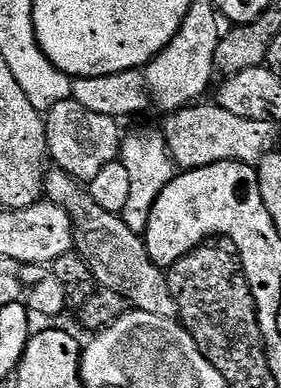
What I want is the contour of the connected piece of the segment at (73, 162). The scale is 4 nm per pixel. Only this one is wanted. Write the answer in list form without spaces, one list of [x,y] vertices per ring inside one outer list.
[[[66,98],[61,104],[53,104],[53,108],[46,111],[45,121],[47,124],[47,152],[50,161],[58,169],[65,171],[80,183],[89,184],[105,164],[116,161],[121,149],[120,123],[109,116],[100,116],[97,112],[89,112],[89,108],[77,104],[75,99]]]

